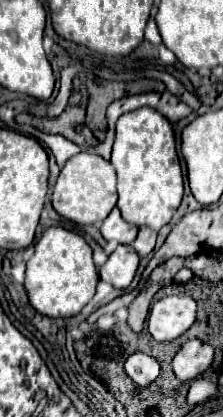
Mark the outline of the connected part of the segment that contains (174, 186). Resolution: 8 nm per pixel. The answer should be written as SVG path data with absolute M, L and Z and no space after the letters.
M148 106L122 114L116 124L116 142L110 162L118 176L118 208L122 218L152 230L160 230L168 224L184 194L182 166L176 152L174 128L168 118Z

